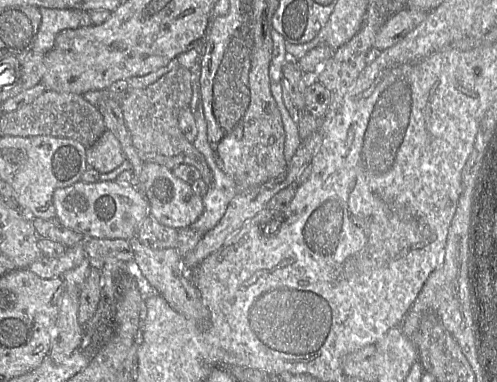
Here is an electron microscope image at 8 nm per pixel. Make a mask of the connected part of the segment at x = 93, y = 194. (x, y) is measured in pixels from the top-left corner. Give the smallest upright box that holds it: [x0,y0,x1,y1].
[53,180,149,239]

